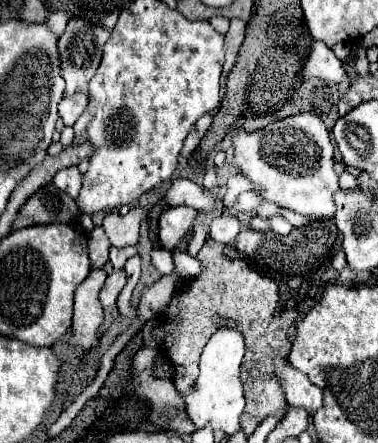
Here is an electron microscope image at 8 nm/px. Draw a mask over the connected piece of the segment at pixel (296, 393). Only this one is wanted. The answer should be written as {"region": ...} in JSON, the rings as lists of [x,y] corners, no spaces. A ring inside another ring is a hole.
{"region":[[[275,359],[275,375],[281,379],[283,391],[287,395],[287,403],[291,407],[299,407],[309,411],[309,415],[313,415],[321,405],[323,405],[323,391],[319,387],[315,387],[307,375],[303,375],[301,371],[297,371],[295,367],[289,365],[289,361],[283,359]]]}

